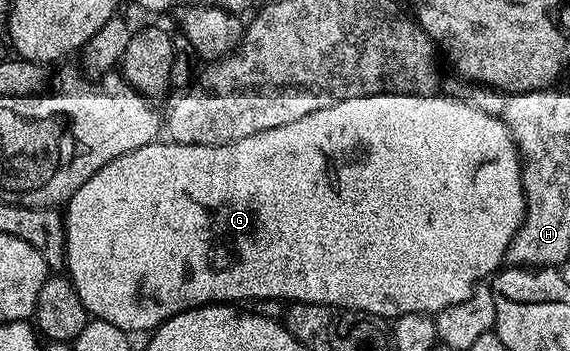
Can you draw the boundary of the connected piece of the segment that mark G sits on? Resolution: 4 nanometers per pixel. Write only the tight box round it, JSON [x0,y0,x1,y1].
[64,93,526,333]

